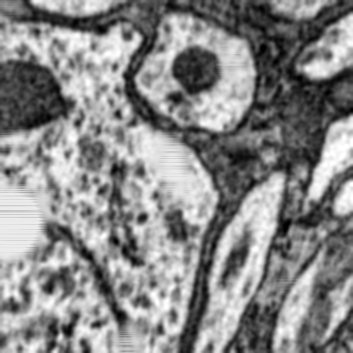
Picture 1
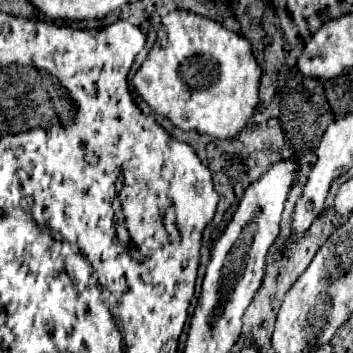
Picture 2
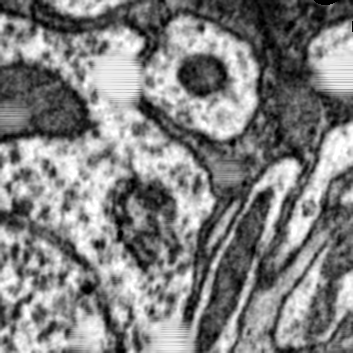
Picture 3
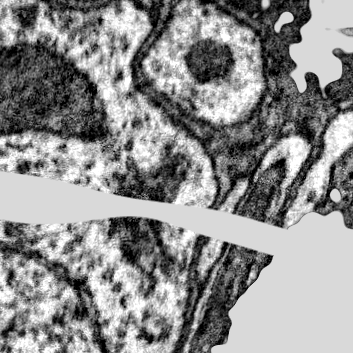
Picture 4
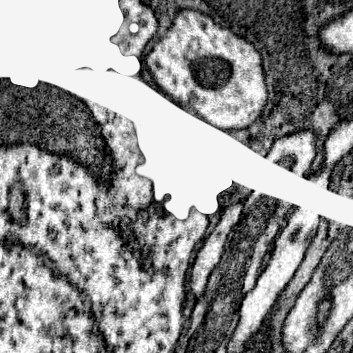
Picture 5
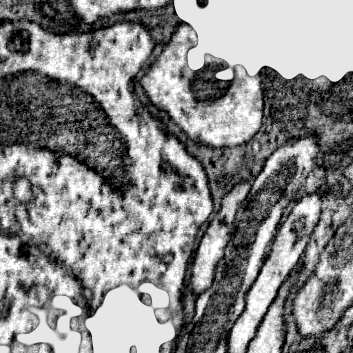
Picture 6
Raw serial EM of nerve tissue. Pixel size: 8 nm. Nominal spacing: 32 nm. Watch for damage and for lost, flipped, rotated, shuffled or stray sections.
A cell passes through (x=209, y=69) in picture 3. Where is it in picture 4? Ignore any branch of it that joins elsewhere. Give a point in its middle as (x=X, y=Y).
(x=213, y=66)

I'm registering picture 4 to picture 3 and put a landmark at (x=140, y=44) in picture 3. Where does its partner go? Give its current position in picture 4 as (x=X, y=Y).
(x=145, y=24)

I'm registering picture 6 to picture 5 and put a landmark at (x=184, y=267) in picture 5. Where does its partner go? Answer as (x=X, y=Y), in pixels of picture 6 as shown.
(x=189, y=252)

